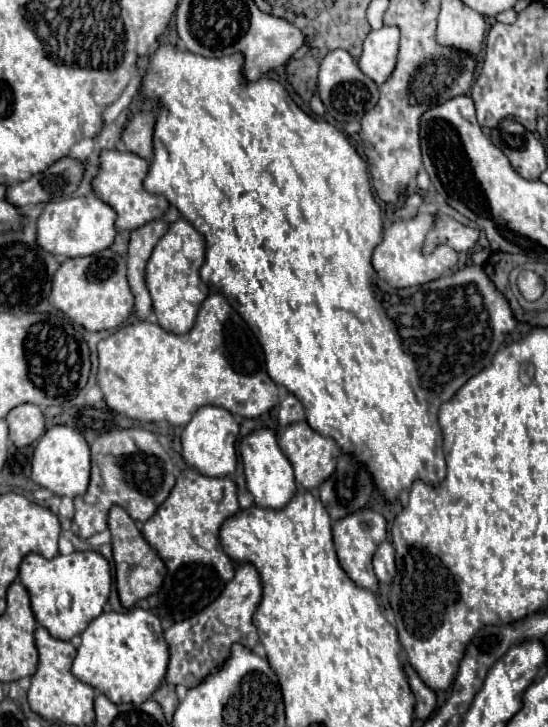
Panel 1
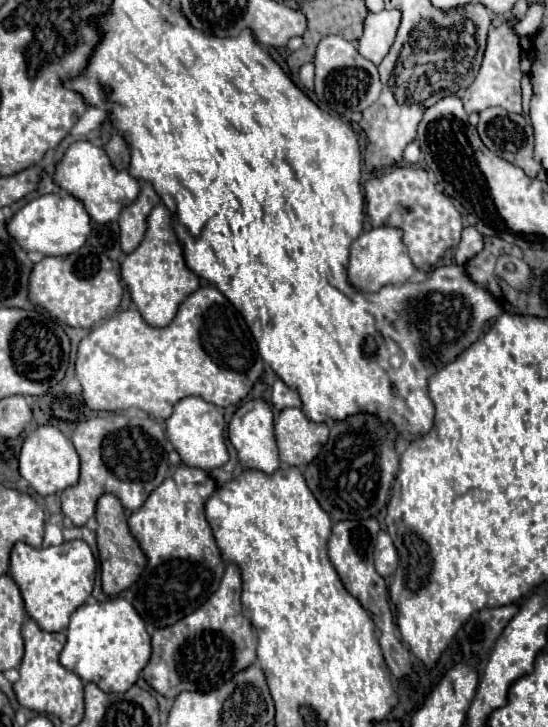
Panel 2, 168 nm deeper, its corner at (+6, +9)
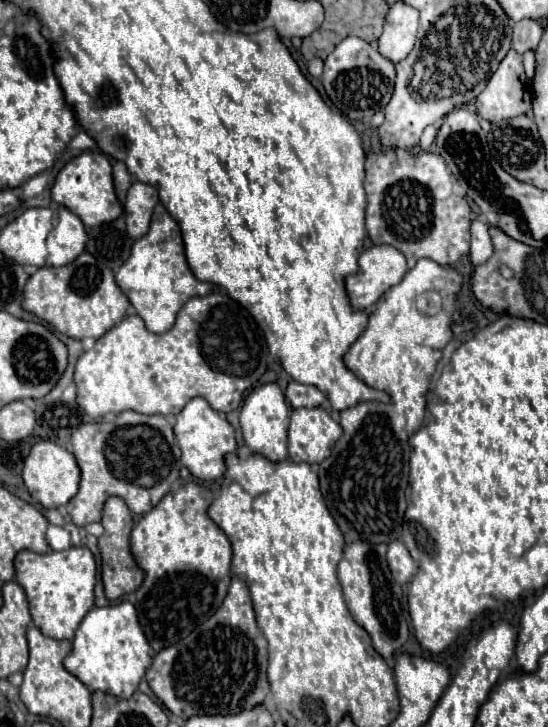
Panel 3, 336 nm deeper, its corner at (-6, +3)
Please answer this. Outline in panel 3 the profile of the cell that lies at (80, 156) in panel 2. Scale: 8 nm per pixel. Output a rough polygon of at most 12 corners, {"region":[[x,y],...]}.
{"region":[[82,152],[58,172],[52,202],[86,228],[122,214],[112,166]]}

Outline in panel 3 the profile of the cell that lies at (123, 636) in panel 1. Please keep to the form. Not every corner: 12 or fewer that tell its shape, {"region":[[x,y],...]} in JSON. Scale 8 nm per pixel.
{"region":[[130,602],[94,606],[64,668],[130,698],[150,646]]}

